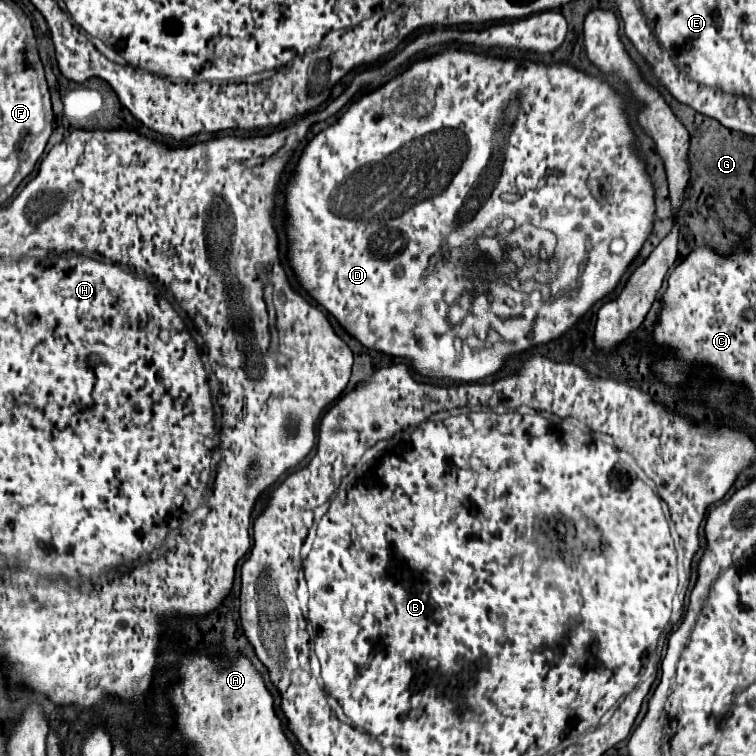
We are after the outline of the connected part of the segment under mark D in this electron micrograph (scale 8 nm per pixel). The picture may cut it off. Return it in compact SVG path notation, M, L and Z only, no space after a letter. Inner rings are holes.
M450 48L444 54L414 62L406 72L392 78L382 88L362 96L342 114L342 118L336 124L328 126L308 142L286 190L290 266L294 268L300 284L318 300L318 304L322 304L332 316L336 316L336 320L344 326L344 330L350 332L356 340L360 340L366 348L374 348L390 356L408 358L414 370L418 370L424 376L434 376L454 382L482 380L498 372L508 356L520 354L536 344L544 344L562 336L596 300L604 298L617 286L611 293L613 298L616 298L632 272L671 231L674 225L673 212L670 212L670 216L666 216L662 210L658 212L656 206L654 222L654 188L650 176L644 170L644 162L640 162L640 158L632 150L632 142L634 142L634 134L624 114L624 100L600 78L586 76L584 72L578 72L566 64L526 62L526 66L520 66L516 60L488 58L488 56L478 56L474 52ZM506 216L514 218L518 226L530 222L536 228L546 228L556 234L558 254L568 254L566 262L578 264L578 278L574 292L564 288L562 294L552 294L550 298L544 298L542 294L532 294L532 302L536 302L536 308L524 308L524 292L514 290L508 282L502 280L494 280L488 292L464 292L460 278L466 266L462 262L454 262L452 252L456 248L460 250L470 238L478 236L486 228L500 226ZM650 230L652 230L653 242L648 238Z

